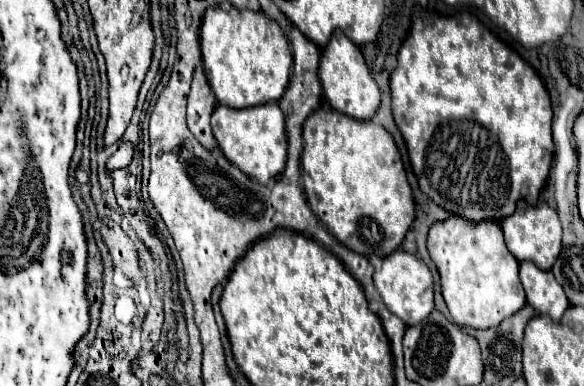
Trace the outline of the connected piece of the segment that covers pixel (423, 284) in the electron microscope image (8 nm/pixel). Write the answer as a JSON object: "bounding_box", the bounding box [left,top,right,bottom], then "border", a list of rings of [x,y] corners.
{"bounding_box":[373,251,435,325],"border":[[[395,251],[389,257],[383,259],[383,265],[379,271],[375,271],[373,275],[375,287],[381,293],[383,303],[387,305],[387,309],[397,315],[405,325],[417,325],[419,321],[423,321],[435,307],[433,303],[433,275],[429,271],[429,267],[417,257],[411,255],[407,251]]]}

